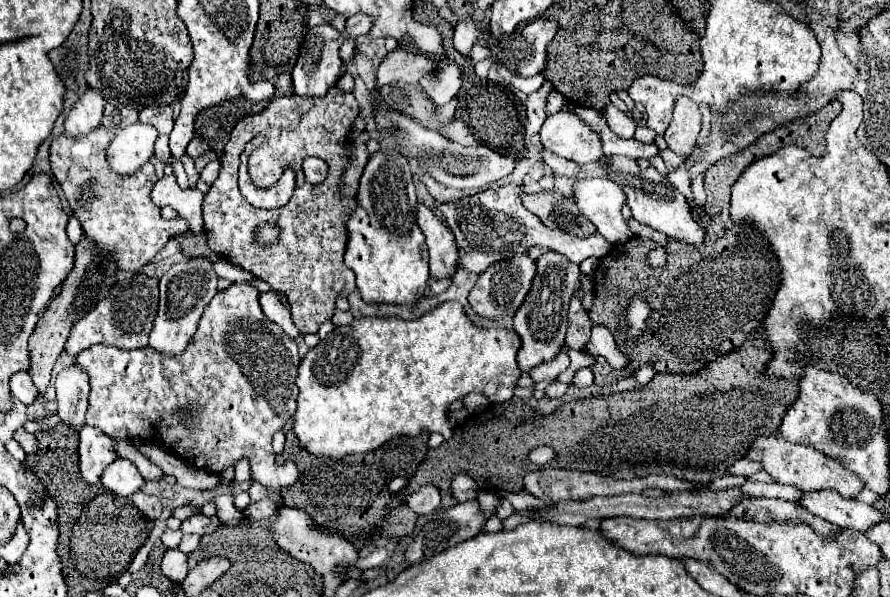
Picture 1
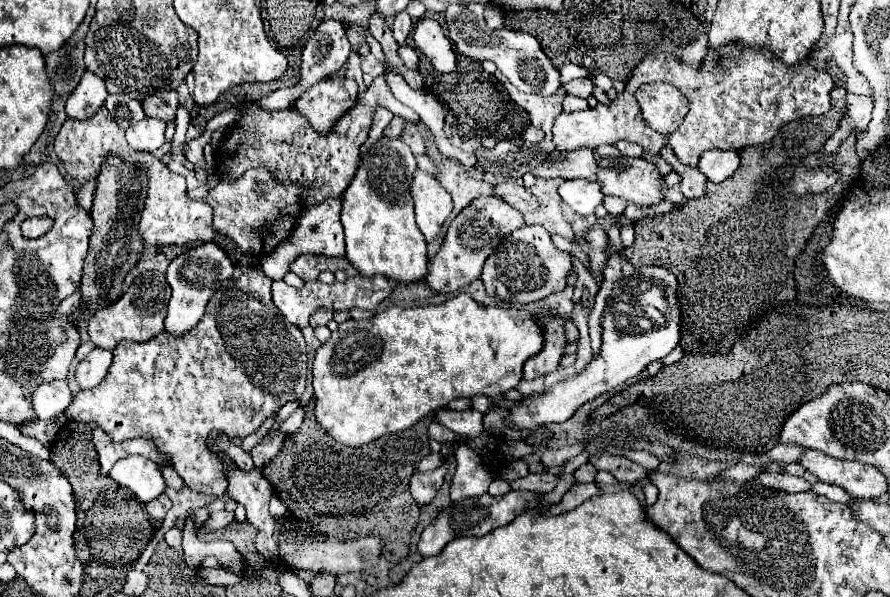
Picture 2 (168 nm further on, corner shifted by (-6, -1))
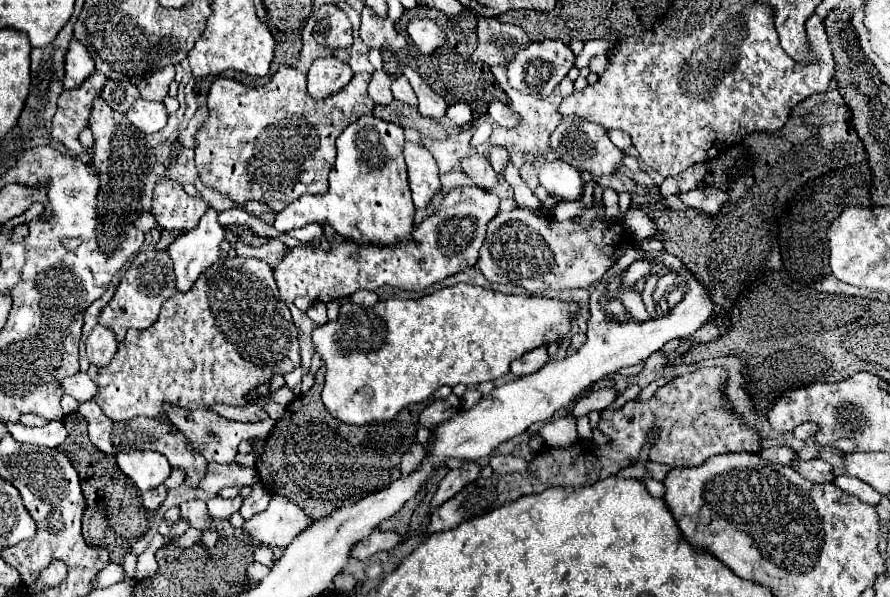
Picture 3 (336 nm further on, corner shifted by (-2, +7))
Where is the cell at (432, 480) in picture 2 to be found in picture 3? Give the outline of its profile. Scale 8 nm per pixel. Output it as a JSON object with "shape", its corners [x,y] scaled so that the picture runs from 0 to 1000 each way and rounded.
{"shape":[[[465,742],[452,765],[452,776],[449,776],[452,796],[461,796],[463,789],[467,789],[467,782],[472,782],[472,776],[476,772],[476,762],[479,762],[479,752],[472,742]]]}

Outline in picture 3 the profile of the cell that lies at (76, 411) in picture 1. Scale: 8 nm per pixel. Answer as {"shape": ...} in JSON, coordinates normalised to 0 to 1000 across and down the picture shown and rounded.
{"shape":[[[106,548],[103,558],[97,564],[97,598],[103,611],[121,611],[130,591],[130,568],[128,558],[119,548]]]}

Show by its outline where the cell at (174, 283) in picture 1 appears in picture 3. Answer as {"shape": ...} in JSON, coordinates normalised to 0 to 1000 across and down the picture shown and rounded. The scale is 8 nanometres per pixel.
{"shape":[[[236,347],[229,363],[225,367],[222,380],[211,387],[209,394],[202,394],[191,414],[189,414],[189,427],[196,441],[196,457],[198,457],[198,487],[209,491],[213,487],[213,481],[218,481],[220,467],[227,461],[227,454],[231,454],[234,447],[238,447],[240,441],[245,441],[249,434],[249,420],[247,410],[249,404],[254,404],[254,390],[249,384],[249,377],[245,374],[245,353],[240,347]]]}

